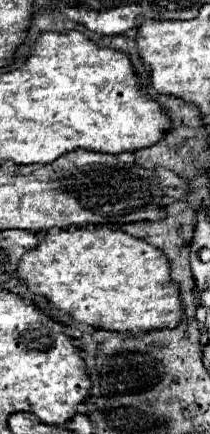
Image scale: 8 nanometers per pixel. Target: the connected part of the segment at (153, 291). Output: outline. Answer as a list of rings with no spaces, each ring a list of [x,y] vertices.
[[[70,227],[52,229],[40,240],[38,247],[28,249],[18,261],[16,275],[32,295],[42,295],[54,309],[68,313],[74,321],[106,331],[150,331],[162,327],[176,327],[182,317],[178,287],[170,279],[168,261],[162,251],[136,239],[122,229],[112,227]]]

